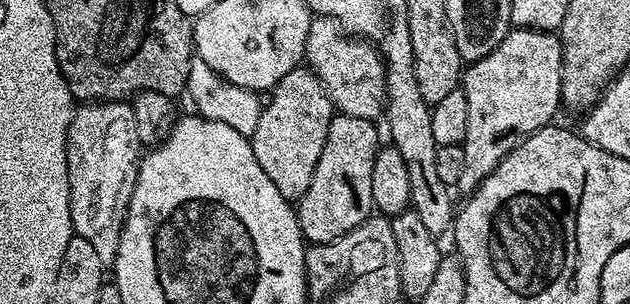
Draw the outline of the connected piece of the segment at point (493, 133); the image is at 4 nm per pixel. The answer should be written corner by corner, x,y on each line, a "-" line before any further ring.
513,27
512,31
506,34
506,38
502,38
502,42
498,42
498,46
494,46
494,50
490,50
490,54
486,54
486,58
481,60
473,60
465,67
462,73
462,87
466,94
466,107
469,112
466,113
466,138
464,139
464,153
466,154
466,162
462,166
462,174
458,178
458,182
454,186
457,193
471,194
475,192
476,188
483,182
483,180
493,172
498,166
498,162
502,162
502,158
506,158
506,154
510,154
529,136
534,134
540,128
549,127
553,123
552,120
556,116
556,111
561,111
562,101
560,95
562,94
562,64
564,58
562,56
562,46
560,45
560,38
556,32
539,32
533,28
518,28

